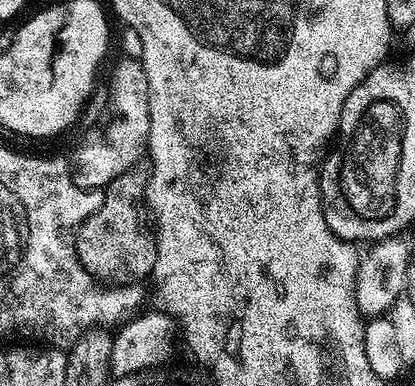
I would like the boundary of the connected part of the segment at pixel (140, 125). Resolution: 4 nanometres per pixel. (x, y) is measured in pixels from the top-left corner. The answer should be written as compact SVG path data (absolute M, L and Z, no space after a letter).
M120 57L116 68L112 71L112 88L108 91L108 99L112 102L112 120L104 127L100 140L93 147L80 147L73 155L70 155L70 170L72 179L80 187L85 189L103 189L108 186L114 177L126 173L130 165L134 165L140 159L145 158L150 137L150 85L144 72L144 64L139 59Z

